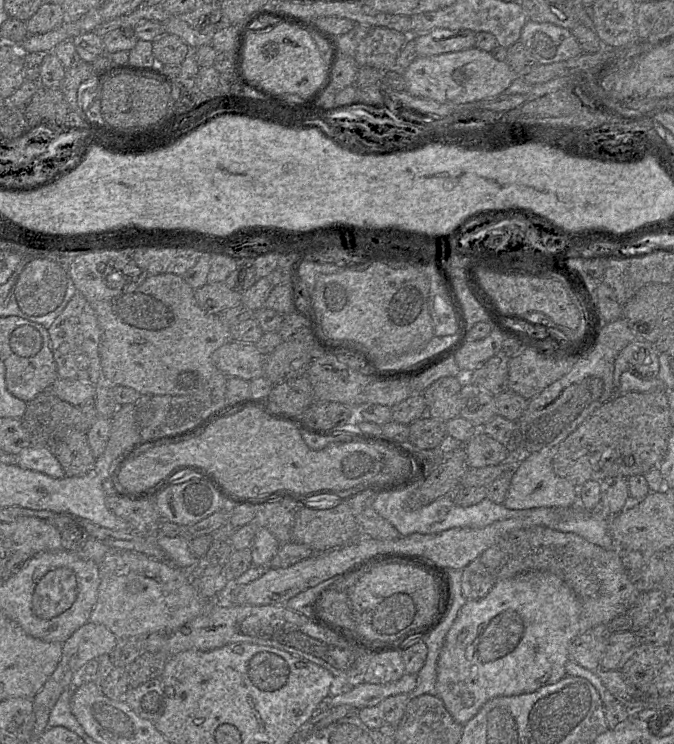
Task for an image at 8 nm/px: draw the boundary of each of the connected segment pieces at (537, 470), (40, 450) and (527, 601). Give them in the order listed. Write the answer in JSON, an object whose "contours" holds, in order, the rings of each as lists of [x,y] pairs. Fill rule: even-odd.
{"contours":[[[[545,447],[538,452],[523,455],[514,467],[514,474],[504,501],[512,510],[540,507],[571,507],[578,504],[578,487],[559,477],[553,470],[556,447]]],[[[28,446],[16,456],[16,464],[21,468],[33,470],[52,478],[62,478],[65,473],[58,460],[46,446]]],[[[541,571],[497,580],[486,596],[468,600],[446,635],[437,663],[437,696],[453,719],[464,725],[492,698],[532,693],[565,677],[570,643],[581,633],[580,611],[572,589],[558,576]]]]}

